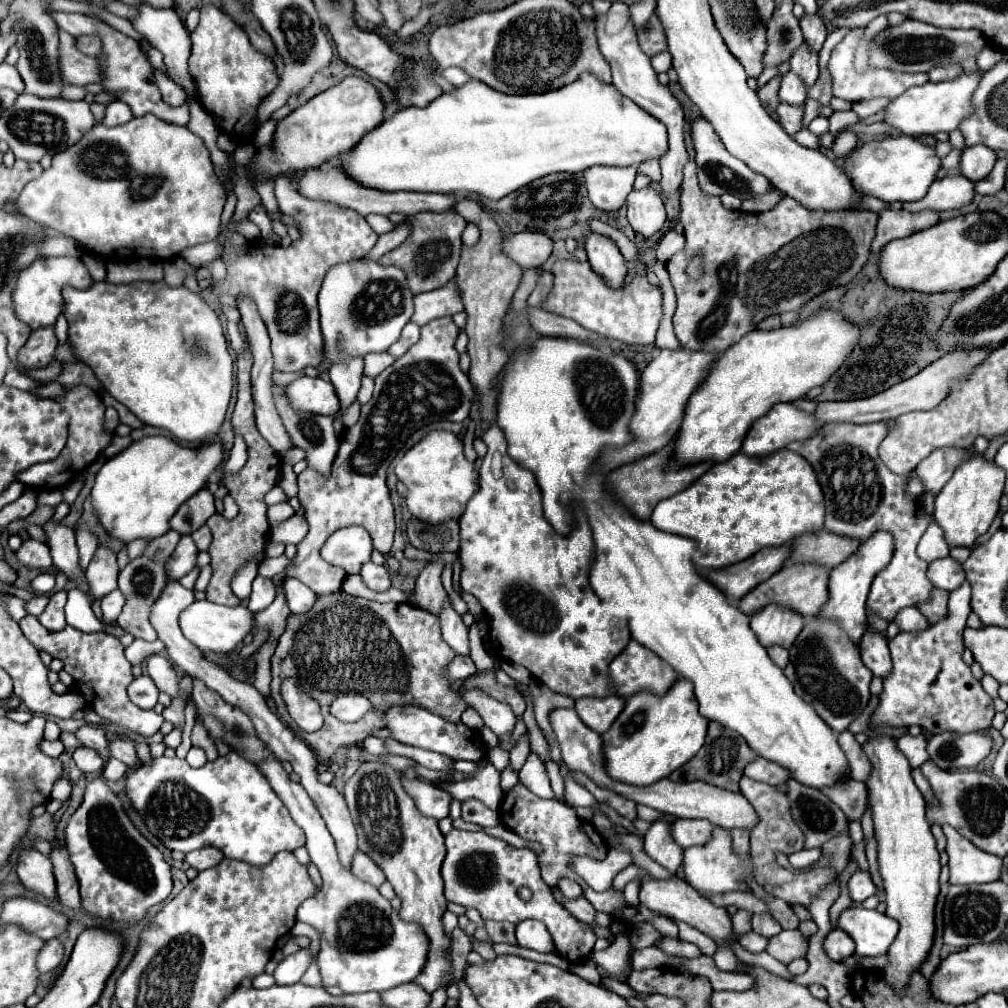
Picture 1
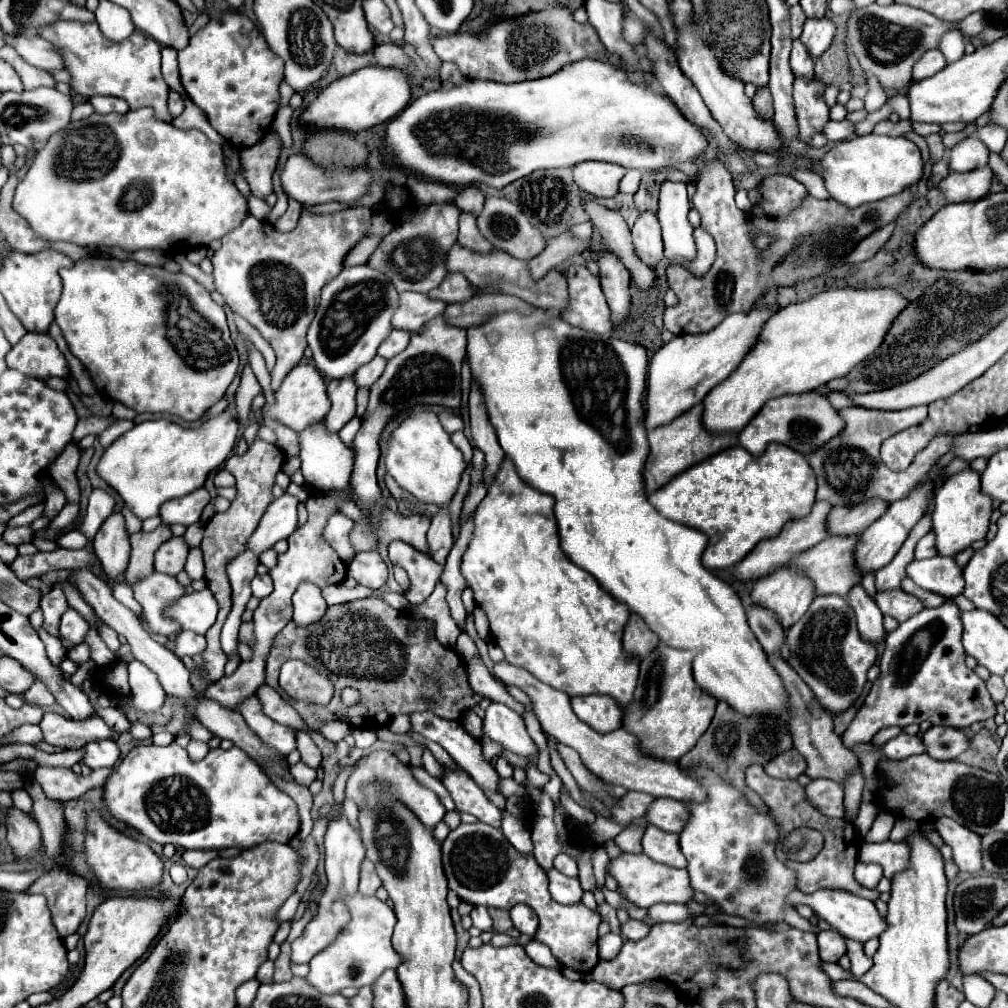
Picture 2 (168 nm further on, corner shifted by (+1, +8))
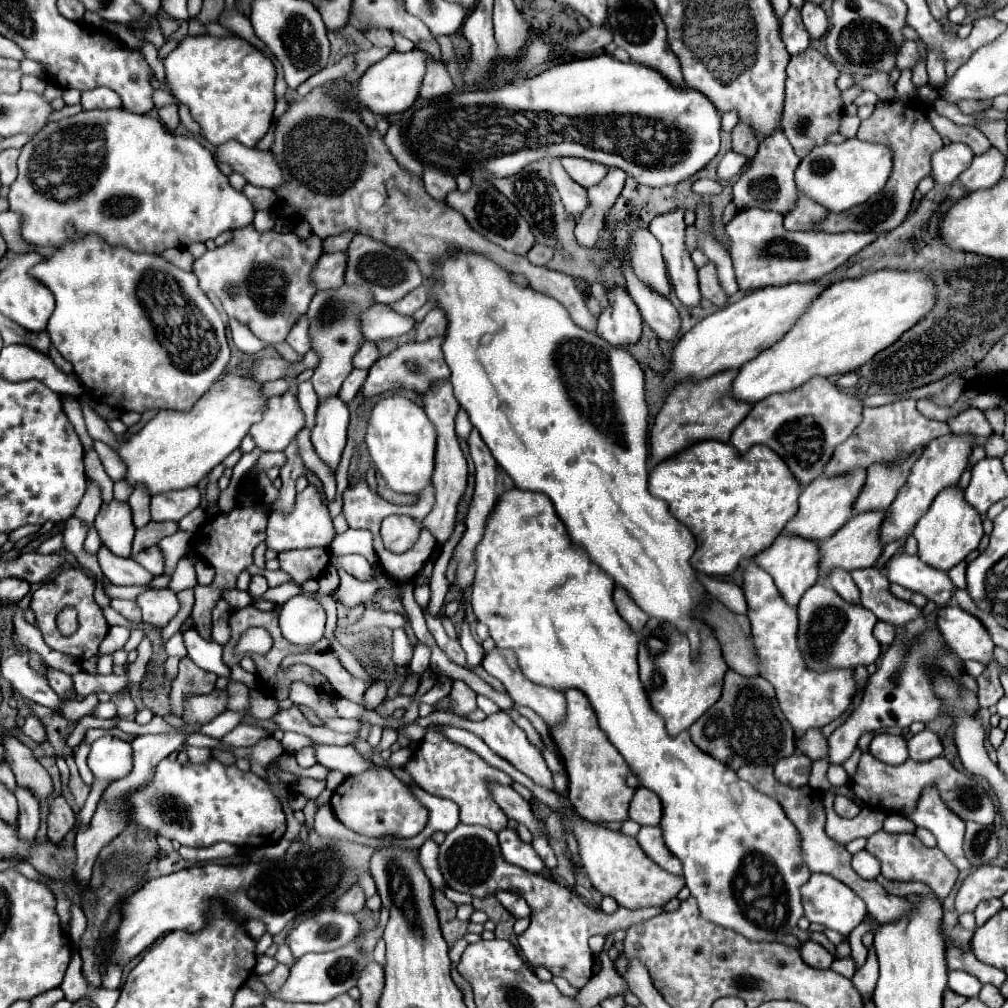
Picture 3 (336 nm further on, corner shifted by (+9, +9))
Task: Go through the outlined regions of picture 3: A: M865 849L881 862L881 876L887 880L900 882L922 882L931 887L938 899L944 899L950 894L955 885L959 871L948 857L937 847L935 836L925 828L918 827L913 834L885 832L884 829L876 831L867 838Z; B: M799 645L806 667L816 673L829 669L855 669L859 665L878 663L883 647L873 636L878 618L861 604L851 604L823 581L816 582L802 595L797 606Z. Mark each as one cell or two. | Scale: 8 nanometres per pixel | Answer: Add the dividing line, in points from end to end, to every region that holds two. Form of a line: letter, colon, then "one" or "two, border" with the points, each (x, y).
A: two, border (913, 832), (927, 847), (936, 847)
B: one

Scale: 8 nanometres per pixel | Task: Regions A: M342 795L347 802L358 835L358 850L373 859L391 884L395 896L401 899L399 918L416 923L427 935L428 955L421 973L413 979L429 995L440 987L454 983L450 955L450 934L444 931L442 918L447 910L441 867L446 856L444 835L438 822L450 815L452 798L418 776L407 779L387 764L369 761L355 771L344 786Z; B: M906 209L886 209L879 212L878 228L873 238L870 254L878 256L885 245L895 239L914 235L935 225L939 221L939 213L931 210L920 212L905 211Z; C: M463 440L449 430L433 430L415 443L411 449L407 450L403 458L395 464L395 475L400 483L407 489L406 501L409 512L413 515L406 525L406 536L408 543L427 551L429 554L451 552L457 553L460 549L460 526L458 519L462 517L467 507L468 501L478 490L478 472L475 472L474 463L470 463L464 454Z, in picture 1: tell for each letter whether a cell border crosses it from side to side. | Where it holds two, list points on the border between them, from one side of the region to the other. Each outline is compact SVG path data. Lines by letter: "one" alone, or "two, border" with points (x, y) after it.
A: two, border (401, 773), (399, 775), (401, 788), (420, 812), (437, 822)
B: one
C: two, border (413, 516), (432, 523), (449, 519), (457, 520)

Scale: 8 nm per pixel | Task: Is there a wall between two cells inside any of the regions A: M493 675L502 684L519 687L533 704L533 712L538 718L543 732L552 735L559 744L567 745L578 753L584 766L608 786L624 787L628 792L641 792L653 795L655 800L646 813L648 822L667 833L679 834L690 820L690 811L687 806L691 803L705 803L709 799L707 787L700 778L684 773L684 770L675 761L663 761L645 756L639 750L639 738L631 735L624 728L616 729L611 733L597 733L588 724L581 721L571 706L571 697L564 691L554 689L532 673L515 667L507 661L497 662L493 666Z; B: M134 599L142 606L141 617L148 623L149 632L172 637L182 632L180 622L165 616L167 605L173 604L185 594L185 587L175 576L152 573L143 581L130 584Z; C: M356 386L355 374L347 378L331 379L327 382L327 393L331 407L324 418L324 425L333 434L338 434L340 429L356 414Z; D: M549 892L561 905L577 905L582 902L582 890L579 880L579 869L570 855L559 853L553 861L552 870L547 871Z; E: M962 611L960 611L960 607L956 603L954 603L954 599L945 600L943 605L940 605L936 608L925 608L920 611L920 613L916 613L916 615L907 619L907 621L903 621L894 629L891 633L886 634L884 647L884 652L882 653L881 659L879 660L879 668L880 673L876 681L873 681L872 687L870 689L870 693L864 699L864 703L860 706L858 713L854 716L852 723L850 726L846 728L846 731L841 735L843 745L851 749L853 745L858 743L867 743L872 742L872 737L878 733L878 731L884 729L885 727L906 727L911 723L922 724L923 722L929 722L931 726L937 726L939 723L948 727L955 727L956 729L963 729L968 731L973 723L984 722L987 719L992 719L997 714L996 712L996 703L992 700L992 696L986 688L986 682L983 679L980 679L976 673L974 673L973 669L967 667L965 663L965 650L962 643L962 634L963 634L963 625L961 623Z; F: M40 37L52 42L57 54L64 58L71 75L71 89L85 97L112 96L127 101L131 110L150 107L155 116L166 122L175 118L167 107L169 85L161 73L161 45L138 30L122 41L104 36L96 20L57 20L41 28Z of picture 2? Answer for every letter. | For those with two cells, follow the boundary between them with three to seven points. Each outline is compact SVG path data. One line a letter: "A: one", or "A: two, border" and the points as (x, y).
A: two, border (655, 798), (673, 798), (687, 805)
B: one
C: one
D: two, border (552, 868), (556, 868), (567, 876), (578, 878)
E: one
F: one

